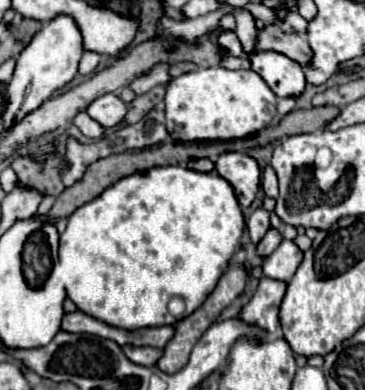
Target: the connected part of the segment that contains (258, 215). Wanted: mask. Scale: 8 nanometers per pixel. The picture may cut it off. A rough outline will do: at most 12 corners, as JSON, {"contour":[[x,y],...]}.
{"contour":[[256,209],[248,219],[254,245],[260,243],[270,227],[268,211]]}

